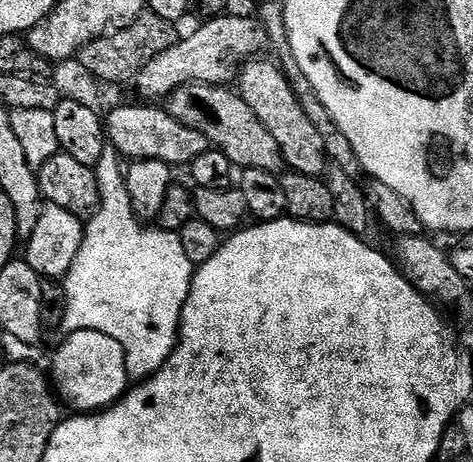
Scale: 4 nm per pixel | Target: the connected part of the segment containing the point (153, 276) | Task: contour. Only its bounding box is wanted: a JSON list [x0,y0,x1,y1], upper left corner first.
[63,146,195,381]

